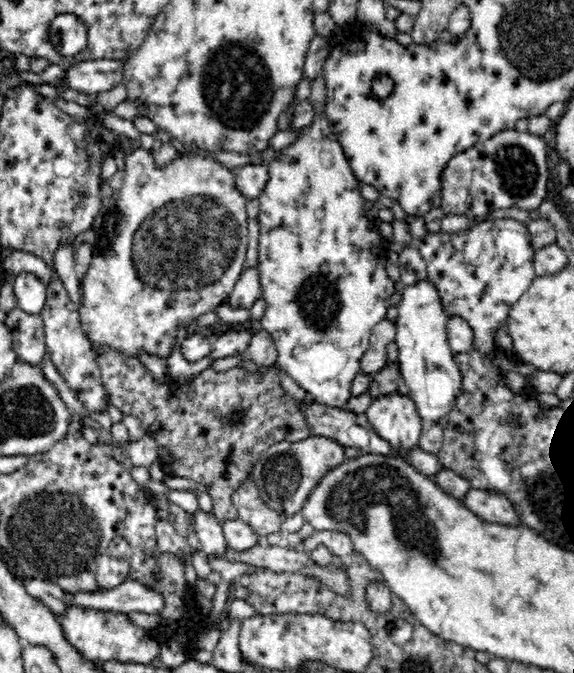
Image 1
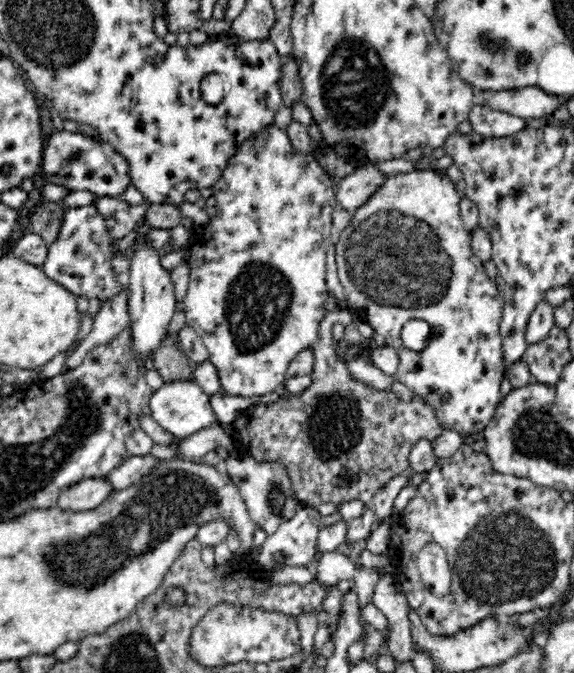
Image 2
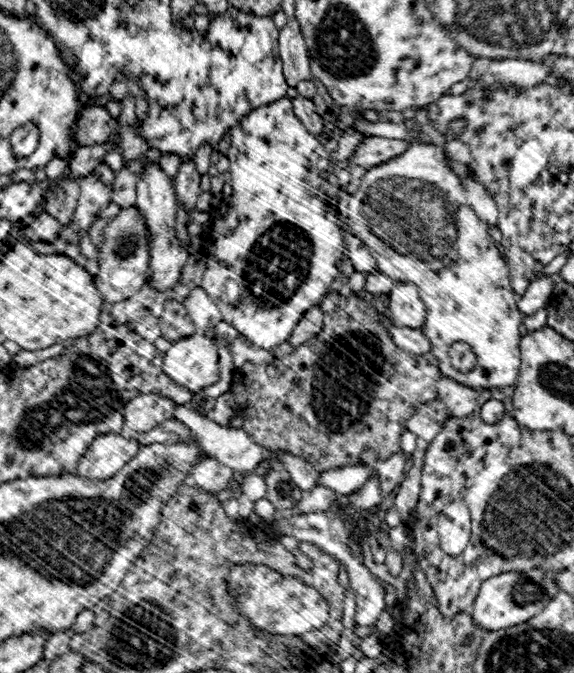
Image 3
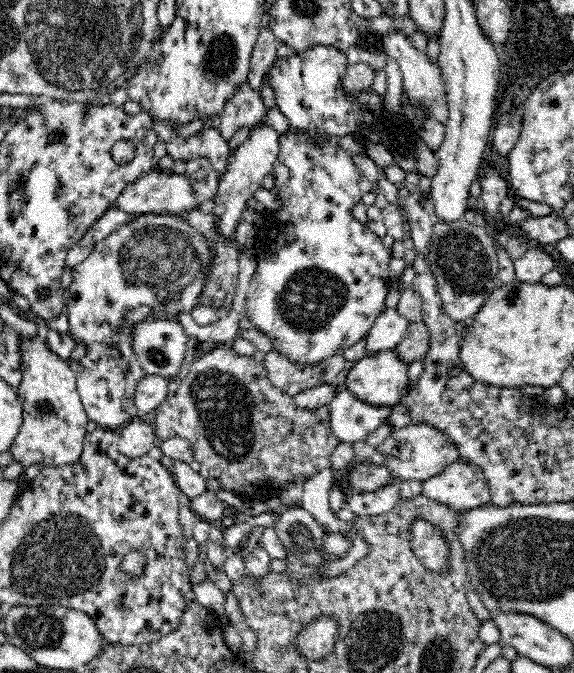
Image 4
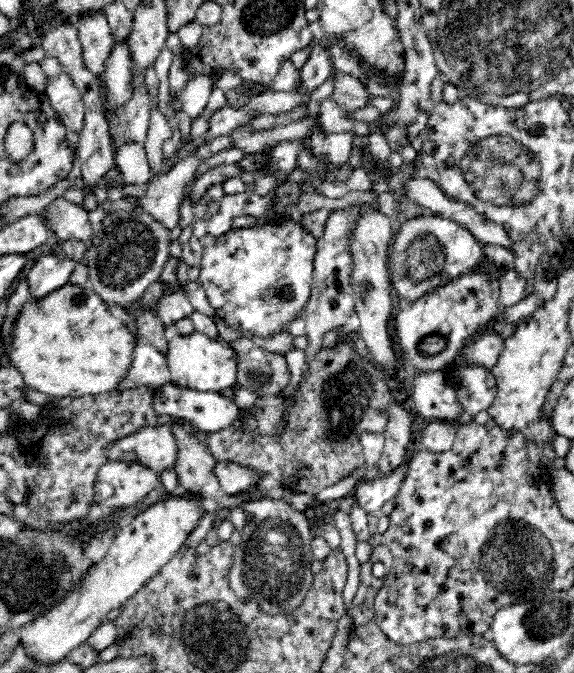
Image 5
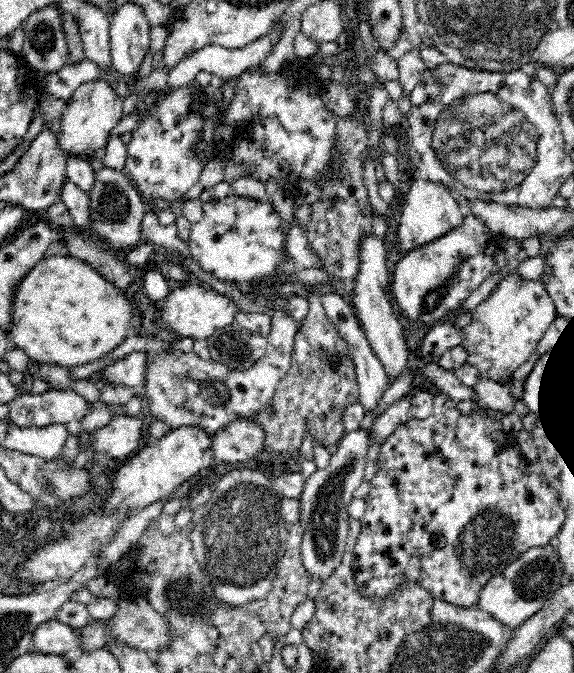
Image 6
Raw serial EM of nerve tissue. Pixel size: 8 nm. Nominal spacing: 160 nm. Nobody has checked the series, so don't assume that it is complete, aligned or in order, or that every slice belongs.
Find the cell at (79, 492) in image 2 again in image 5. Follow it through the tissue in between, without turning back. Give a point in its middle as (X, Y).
(119, 485)

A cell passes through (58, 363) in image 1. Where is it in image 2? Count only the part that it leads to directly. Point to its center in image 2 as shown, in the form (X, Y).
(541, 196)

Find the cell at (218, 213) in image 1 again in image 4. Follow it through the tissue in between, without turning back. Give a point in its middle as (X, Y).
(154, 262)

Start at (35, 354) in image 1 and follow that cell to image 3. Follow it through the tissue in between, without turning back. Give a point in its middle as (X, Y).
(567, 318)

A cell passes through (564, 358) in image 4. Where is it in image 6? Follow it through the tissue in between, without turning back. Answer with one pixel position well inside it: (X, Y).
(63, 312)

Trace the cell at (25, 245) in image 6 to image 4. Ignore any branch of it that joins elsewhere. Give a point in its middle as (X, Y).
(530, 267)

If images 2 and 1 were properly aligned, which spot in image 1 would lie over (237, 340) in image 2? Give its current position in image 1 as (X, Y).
(333, 334)

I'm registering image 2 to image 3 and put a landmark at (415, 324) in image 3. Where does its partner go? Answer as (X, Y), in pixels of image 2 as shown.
(402, 368)

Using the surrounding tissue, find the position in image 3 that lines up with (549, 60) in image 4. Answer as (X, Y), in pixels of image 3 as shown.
(58, 14)

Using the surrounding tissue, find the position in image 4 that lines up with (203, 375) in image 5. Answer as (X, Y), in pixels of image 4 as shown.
(364, 379)

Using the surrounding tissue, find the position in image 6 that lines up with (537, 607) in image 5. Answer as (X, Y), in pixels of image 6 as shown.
(508, 579)

